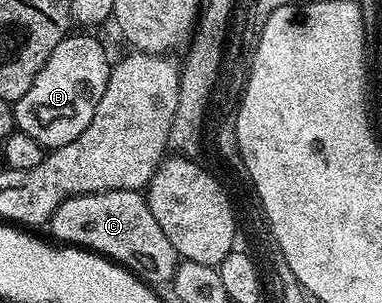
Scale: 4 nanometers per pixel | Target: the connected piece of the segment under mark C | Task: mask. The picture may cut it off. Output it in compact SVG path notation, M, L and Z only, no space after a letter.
M108 190L83 196L69 196L50 215L48 229L55 241L97 252L121 264L151 286L169 285L179 262L178 251L168 242L168 234L160 230L160 222L152 218L141 191Z

